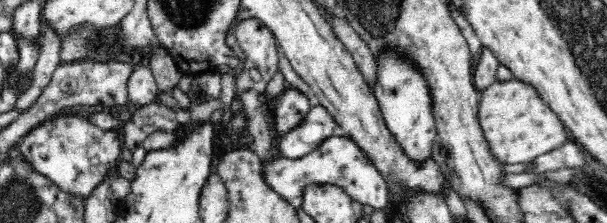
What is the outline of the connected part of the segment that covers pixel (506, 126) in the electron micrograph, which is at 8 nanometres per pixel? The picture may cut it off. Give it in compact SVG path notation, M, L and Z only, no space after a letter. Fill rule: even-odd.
M518 77L505 82L496 81L480 92L480 110L478 117L482 131L494 151L494 155L502 161L502 164L531 163L533 159L541 154L558 148L570 139L570 131L566 124L558 117L552 107L546 103L545 98L538 93L534 85L522 81Z

